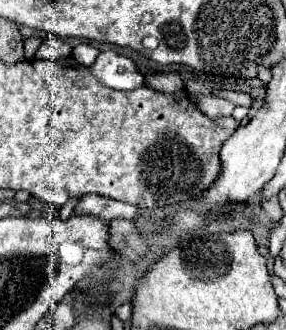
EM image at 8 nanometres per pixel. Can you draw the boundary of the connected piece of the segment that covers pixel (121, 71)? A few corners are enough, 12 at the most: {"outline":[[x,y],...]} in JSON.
{"outline":[[103,51],[91,65],[111,89],[145,83],[133,59]]}

